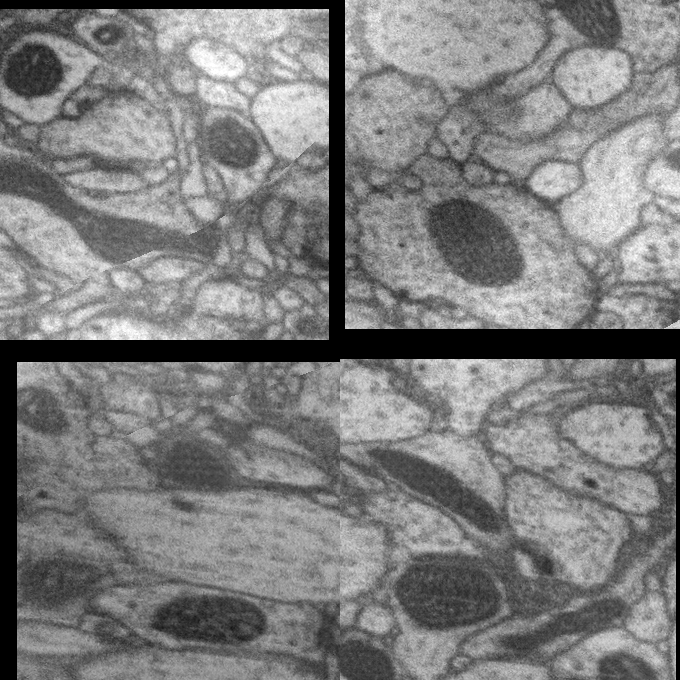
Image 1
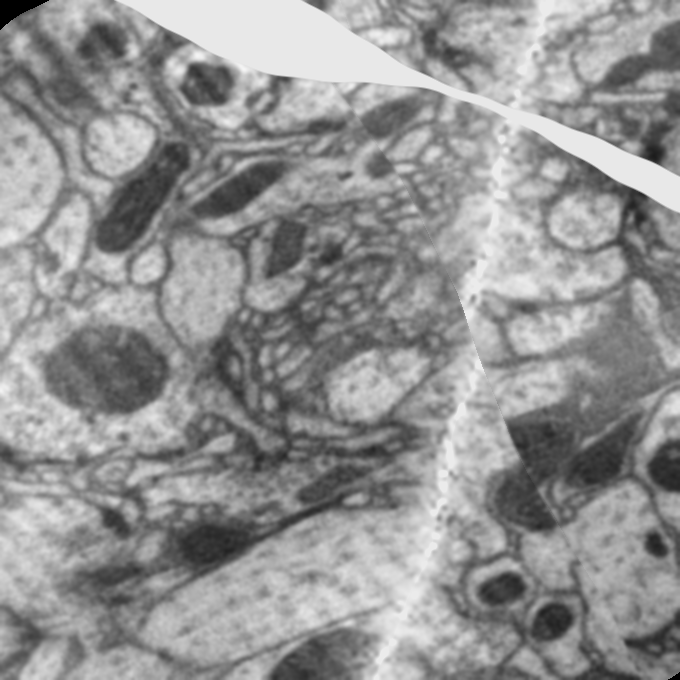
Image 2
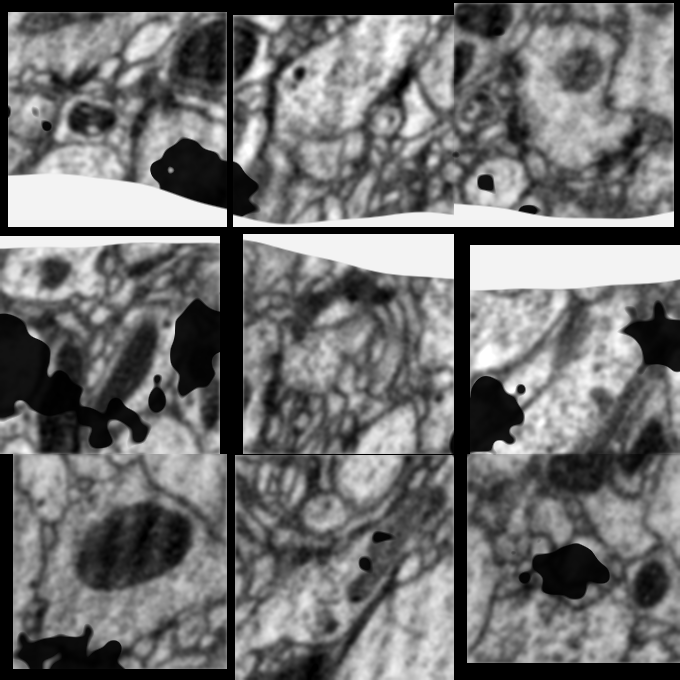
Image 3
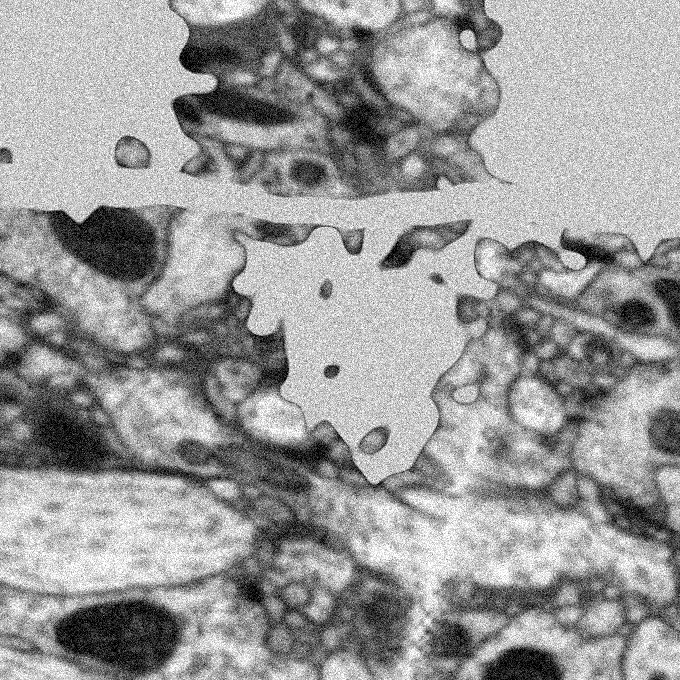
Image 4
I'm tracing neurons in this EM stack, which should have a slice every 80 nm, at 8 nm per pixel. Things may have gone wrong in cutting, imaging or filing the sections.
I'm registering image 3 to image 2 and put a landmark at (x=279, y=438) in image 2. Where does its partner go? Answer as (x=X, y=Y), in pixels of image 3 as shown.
(x=314, y=545)

